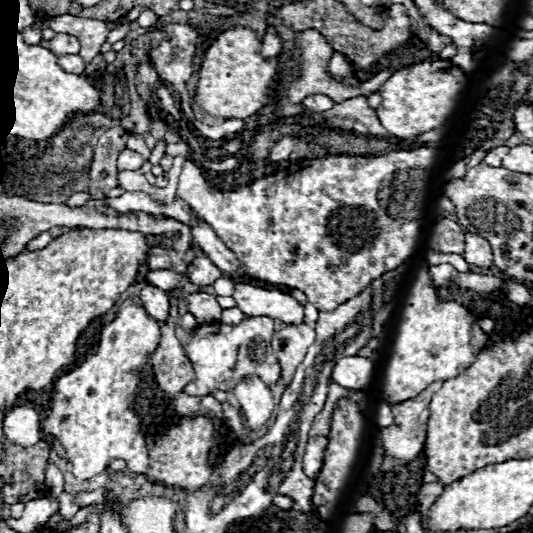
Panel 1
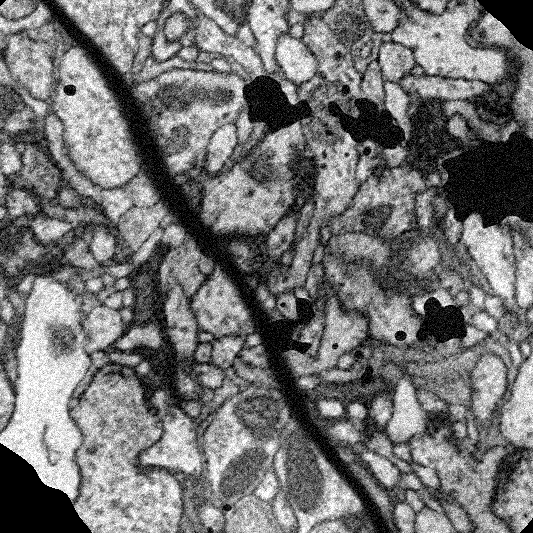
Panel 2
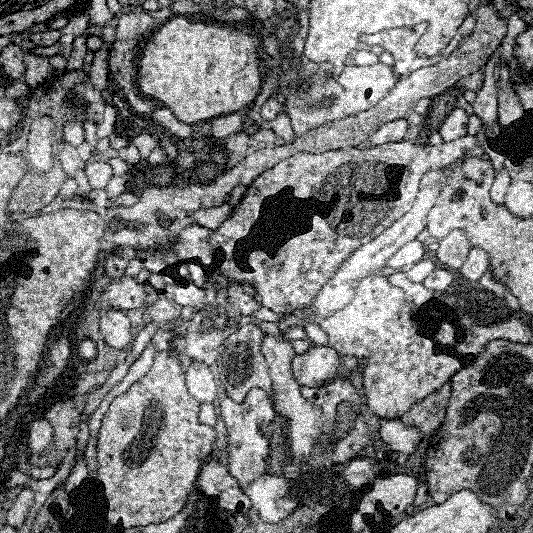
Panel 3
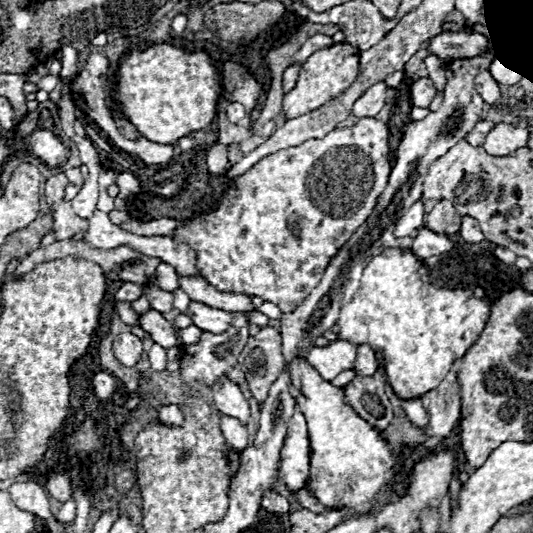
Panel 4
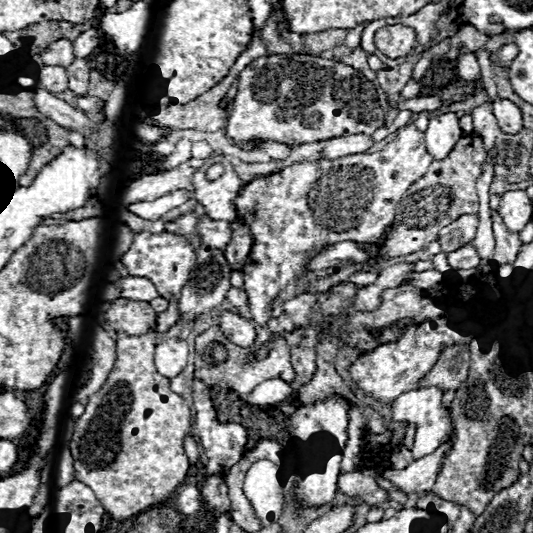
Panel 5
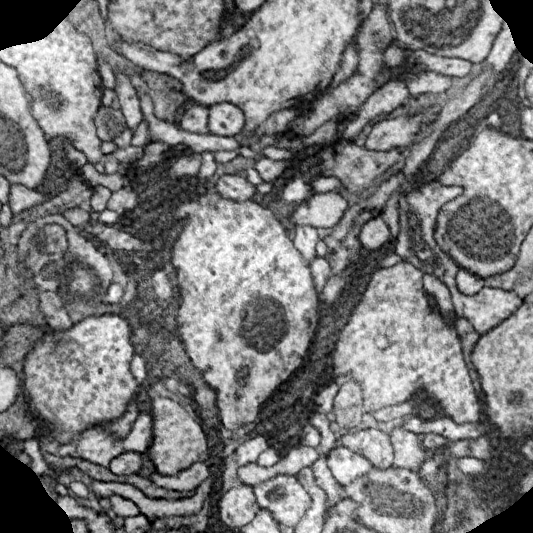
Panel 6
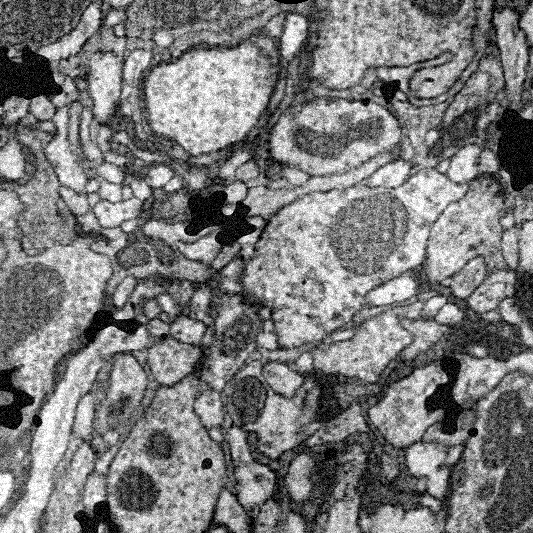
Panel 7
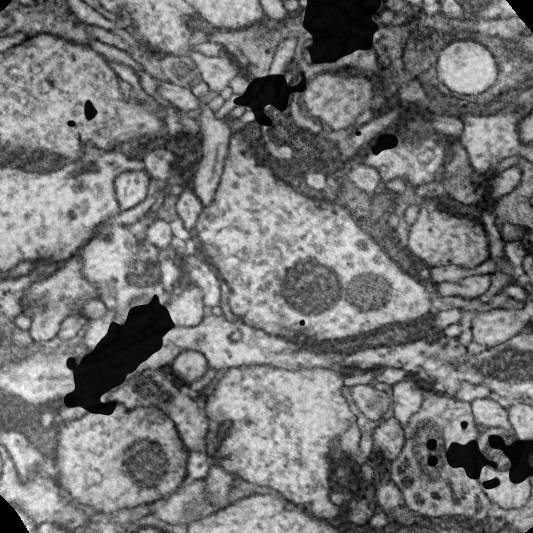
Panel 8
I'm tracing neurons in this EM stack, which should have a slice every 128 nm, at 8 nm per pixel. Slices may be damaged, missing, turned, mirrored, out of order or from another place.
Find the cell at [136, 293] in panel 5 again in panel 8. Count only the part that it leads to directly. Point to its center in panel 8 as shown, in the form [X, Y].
[199, 274]

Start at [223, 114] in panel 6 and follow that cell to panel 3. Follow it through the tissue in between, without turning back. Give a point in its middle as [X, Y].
[115, 326]

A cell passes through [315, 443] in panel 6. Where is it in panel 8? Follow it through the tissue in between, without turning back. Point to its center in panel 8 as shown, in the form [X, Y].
[391, 376]

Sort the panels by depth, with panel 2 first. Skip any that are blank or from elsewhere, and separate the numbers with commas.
2, 5, 7, 3, 4, 1, 8, 6

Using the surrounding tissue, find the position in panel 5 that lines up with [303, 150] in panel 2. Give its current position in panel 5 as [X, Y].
[377, 212]

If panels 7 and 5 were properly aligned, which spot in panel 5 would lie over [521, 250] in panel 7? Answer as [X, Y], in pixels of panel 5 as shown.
[504, 214]

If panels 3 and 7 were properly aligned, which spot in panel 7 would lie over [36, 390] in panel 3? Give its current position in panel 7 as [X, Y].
[49, 428]

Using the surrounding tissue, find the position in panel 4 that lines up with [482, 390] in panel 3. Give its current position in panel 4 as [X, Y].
[502, 346]

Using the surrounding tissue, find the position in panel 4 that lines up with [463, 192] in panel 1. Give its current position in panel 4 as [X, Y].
[453, 179]

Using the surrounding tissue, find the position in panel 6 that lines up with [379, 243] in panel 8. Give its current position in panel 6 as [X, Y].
[193, 369]

